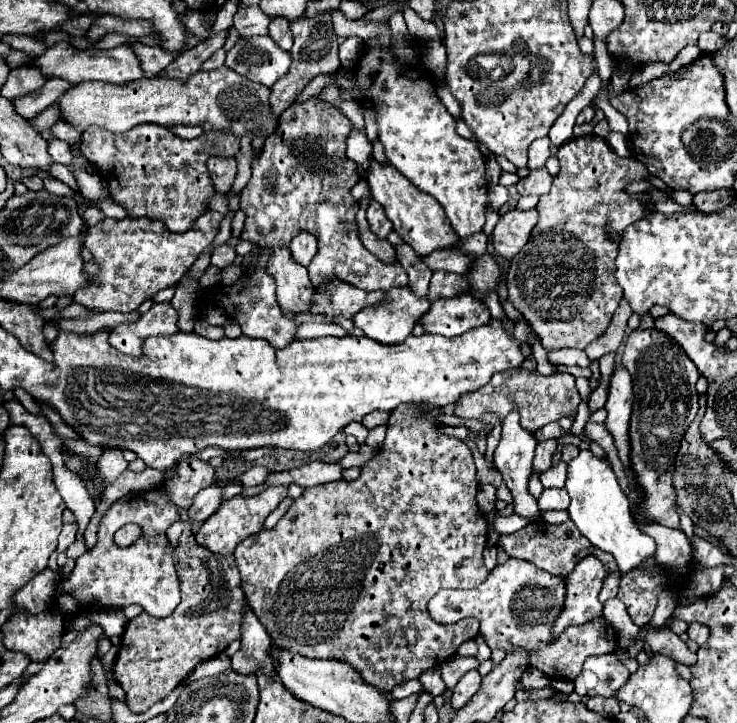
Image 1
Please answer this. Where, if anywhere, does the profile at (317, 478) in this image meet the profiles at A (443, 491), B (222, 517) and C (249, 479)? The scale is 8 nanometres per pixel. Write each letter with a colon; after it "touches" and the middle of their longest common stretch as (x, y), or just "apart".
A: touches (323, 483)
B: touches (263, 488)
C: touches (260, 484)

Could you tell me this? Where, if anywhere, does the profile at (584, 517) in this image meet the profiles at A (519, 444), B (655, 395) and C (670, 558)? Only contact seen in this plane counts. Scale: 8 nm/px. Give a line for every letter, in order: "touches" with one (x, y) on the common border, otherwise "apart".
A: apart
B: touches (634, 516)
C: touches (648, 535)

